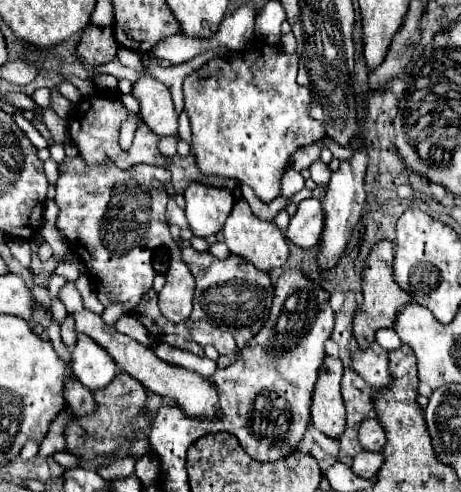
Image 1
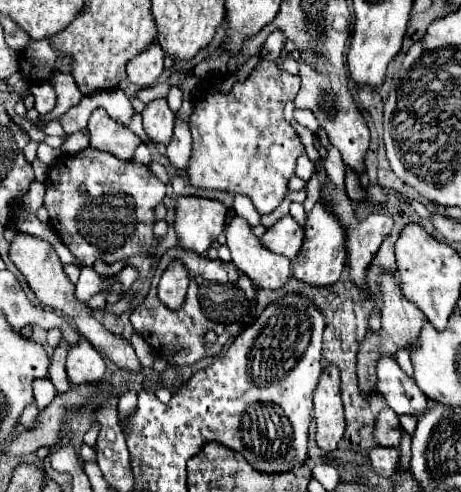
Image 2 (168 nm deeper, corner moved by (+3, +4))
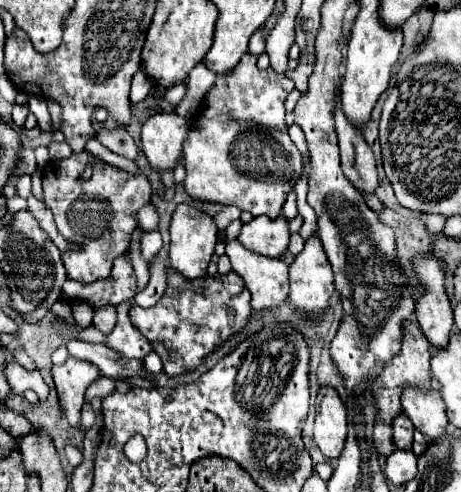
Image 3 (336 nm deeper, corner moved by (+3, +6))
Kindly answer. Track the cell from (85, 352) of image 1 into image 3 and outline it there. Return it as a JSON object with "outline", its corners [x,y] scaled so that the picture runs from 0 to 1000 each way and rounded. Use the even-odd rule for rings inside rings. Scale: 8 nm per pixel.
{"outline":[[[148,726],[143,738],[113,746],[113,762],[148,860],[165,872],[178,872],[174,835],[182,823],[182,799],[191,783],[217,766],[217,754],[195,734]]]}

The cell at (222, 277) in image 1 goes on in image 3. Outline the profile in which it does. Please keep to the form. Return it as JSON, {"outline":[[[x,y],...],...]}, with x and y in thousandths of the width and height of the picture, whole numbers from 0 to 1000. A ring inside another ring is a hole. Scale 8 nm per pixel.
{"outline":[[[364,547],[360,559],[364,579],[347,612],[325,628],[286,620],[282,652],[347,722],[356,758],[377,766],[425,750],[456,713],[477,705],[499,681],[525,673],[538,657],[547,624],[538,587],[529,587],[529,575],[503,551],[495,559],[447,559],[425,571],[408,571],[377,547]]]}

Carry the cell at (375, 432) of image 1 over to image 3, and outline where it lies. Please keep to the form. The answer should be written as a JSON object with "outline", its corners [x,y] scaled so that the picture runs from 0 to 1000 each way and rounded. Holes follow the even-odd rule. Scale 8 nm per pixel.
{"outline":[[[868,839],[850,852],[850,892],[863,913],[894,913],[894,880],[898,864],[881,843]]]}

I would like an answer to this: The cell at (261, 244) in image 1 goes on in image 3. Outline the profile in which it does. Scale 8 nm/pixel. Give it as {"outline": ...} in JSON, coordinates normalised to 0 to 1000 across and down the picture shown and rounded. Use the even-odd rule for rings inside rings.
{"outline":[[[516,486],[490,494],[490,518],[503,530],[503,551],[516,555],[547,596],[547,628],[603,624],[625,604],[625,535],[586,526],[542,506],[529,506]]]}

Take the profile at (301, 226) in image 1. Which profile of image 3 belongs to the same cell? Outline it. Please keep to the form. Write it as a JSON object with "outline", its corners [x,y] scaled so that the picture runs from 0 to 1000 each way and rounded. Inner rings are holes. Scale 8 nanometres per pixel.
{"outline":[[[551,441],[542,453],[534,453],[516,478],[525,498],[542,510],[555,510],[564,518],[581,522],[607,522],[625,510],[629,494],[629,461],[620,441]]]}

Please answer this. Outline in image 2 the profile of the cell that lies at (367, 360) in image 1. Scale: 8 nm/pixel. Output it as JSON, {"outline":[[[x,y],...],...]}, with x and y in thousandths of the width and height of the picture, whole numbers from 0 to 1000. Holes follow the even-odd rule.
{"outline":[[[829,726],[820,734],[820,795],[863,843],[911,848],[928,831],[928,807],[850,726]]]}

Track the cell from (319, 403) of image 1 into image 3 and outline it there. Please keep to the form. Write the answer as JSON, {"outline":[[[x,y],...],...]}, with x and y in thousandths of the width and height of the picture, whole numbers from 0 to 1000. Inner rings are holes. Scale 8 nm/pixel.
{"outline":[[[694,787],[690,795],[681,896],[711,933],[742,921],[751,896],[751,827],[725,787]]]}

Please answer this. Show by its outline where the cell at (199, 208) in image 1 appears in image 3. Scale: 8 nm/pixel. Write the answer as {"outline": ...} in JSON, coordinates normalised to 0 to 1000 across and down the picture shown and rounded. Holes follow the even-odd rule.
{"outline":[[[390,413],[373,437],[373,453],[369,453],[369,535],[373,547],[382,547],[386,555],[399,555],[403,567],[430,567],[447,559],[456,522],[464,518],[464,502],[473,490],[473,461],[469,449],[438,433],[425,429],[421,421]],[[434,441],[434,445],[430,445]]]}

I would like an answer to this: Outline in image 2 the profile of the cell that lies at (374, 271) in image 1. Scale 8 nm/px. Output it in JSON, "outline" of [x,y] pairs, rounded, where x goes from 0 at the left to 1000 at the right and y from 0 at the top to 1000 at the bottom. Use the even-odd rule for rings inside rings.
{"outline":[[[846,555],[829,559],[829,673],[824,681],[794,681],[794,689],[777,709],[777,770],[781,770],[781,795],[790,803],[816,799],[816,734],[824,726],[859,726],[868,709],[902,705],[920,657],[920,636],[894,624],[885,608],[876,608],[863,575],[850,567],[855,563]]]}

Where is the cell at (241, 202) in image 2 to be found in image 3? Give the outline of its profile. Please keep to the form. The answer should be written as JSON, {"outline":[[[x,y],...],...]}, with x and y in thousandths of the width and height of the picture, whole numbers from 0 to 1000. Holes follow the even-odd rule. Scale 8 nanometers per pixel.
{"outline":[[[486,421],[473,437],[464,437],[464,445],[473,453],[473,465],[486,470],[495,461],[495,453],[508,449],[508,445],[521,445],[521,437],[525,437],[521,425],[512,425],[512,421]]]}

